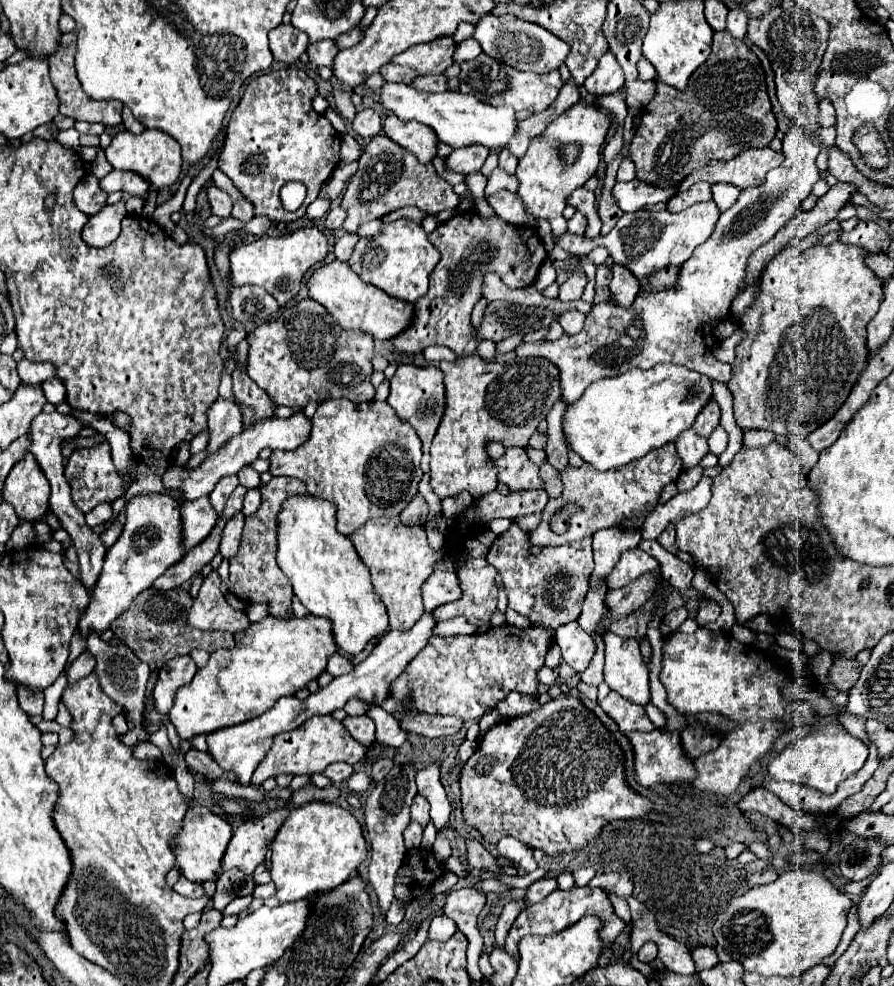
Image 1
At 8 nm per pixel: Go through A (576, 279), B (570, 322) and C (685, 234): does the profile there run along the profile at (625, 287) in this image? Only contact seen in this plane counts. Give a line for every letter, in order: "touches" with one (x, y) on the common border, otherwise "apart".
A: apart
B: apart
C: touches (627, 269)

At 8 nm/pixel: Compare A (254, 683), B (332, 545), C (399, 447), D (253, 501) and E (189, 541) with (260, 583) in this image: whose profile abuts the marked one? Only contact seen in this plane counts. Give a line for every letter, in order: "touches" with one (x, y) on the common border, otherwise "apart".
A: touches (280, 616)
B: touches (276, 541)
C: touches (296, 478)
D: touches (259, 504)
E: apart

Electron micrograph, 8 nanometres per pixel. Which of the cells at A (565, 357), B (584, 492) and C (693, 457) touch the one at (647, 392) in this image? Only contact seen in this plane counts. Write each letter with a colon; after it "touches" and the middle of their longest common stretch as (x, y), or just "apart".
A: touches (643, 368)
B: touches (629, 462)
C: touches (681, 433)

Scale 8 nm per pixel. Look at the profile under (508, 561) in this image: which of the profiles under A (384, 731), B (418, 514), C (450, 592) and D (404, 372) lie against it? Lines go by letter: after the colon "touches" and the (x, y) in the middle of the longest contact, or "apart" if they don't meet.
A: apart
B: apart
C: apart
D: apart

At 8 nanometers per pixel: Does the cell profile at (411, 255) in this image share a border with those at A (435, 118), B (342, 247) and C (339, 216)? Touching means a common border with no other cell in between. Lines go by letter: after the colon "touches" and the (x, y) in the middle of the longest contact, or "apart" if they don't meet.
A: apart
B: touches (353, 249)
C: apart

